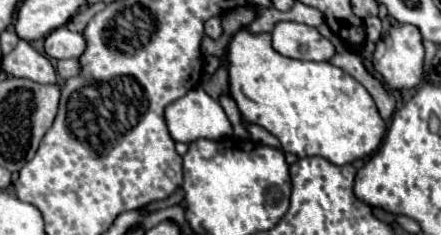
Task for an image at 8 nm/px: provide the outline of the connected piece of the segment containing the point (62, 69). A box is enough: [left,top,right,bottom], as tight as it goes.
[55,59,79,79]

